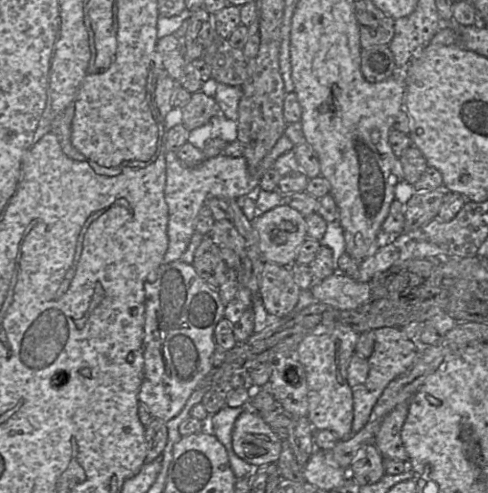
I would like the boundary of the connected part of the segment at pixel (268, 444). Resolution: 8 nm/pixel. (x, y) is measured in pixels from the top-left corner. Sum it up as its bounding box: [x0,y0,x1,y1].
[232,409,282,467]

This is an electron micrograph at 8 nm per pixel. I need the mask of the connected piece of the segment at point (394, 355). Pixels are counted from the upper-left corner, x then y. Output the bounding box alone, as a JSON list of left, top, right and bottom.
[350,327,420,434]

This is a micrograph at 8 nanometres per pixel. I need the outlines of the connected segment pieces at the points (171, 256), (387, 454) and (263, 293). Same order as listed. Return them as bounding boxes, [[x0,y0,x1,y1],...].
[[163,135,295,263],[374,400,409,462],[259,263,301,317]]

